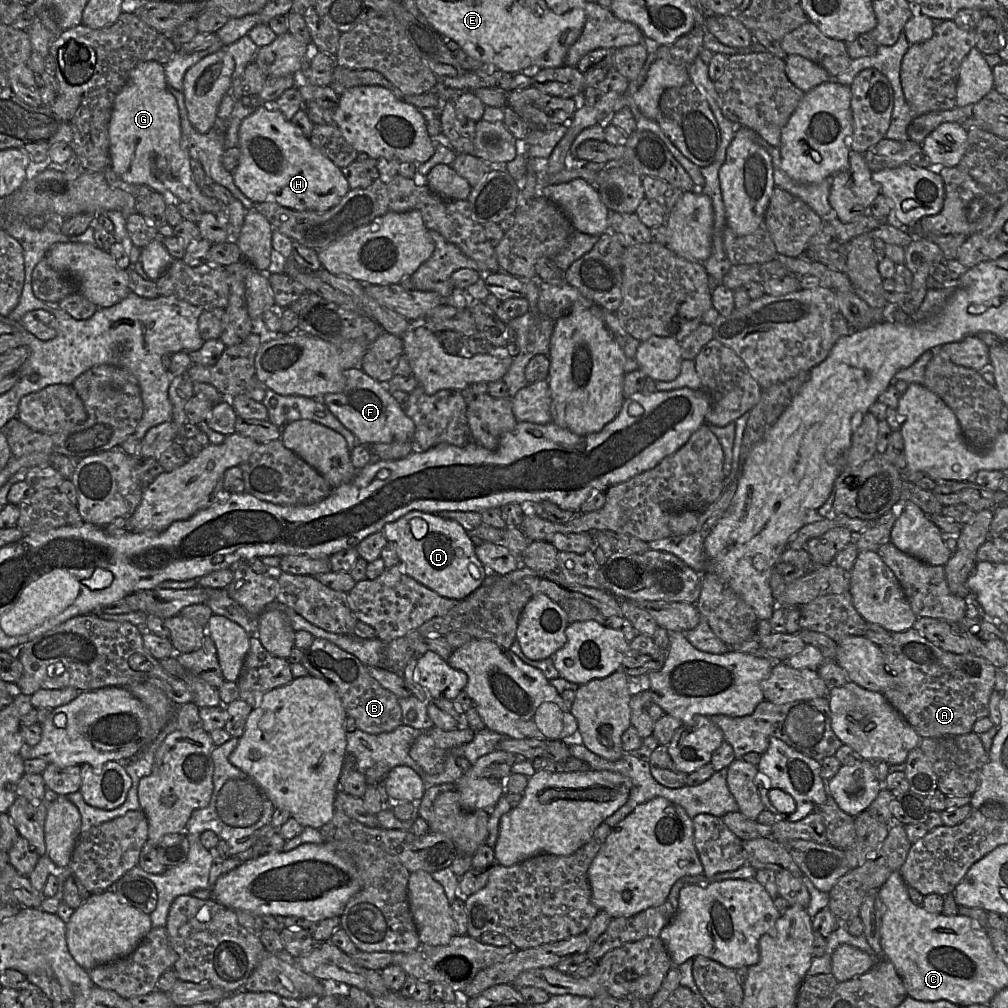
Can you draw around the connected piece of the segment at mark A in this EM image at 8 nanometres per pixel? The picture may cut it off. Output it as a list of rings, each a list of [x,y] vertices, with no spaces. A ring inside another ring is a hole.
[[[913,628],[892,633],[889,641],[879,647],[884,656],[886,670],[892,676],[892,686],[882,694],[921,738],[965,735],[972,732],[978,720],[989,716],[989,700],[994,690],[996,668],[988,660],[972,653],[946,652]]]

